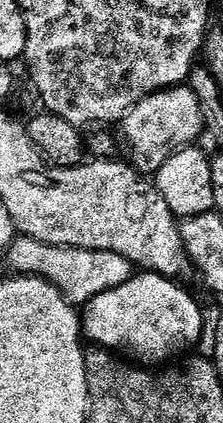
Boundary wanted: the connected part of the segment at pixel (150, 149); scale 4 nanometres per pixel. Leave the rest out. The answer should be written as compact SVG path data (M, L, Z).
M187 85L168 87L145 97L121 120L123 139L131 150L130 162L136 171L151 177L159 172L161 165L171 155L184 147L198 144L204 134L204 123L198 97Z

